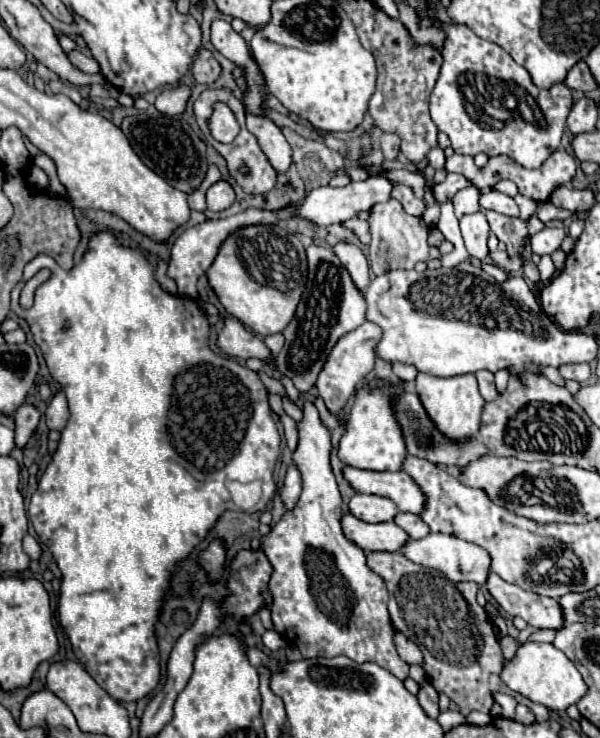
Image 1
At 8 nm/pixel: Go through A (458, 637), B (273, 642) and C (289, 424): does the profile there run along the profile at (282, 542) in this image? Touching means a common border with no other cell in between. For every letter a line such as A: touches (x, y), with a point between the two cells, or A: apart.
A: touches (386, 589)
B: touches (280, 635)
C: touches (297, 435)

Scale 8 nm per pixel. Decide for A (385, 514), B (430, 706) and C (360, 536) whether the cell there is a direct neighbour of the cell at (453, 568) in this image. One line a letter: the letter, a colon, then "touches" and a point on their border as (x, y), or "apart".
A: apart
B: apart
C: touches (403, 544)

